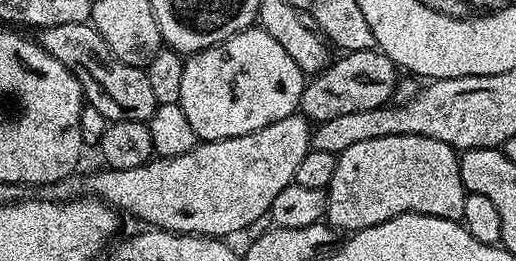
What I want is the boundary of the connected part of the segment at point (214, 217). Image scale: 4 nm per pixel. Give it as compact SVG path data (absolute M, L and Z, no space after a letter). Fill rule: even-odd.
M295 113L276 121L259 131L253 131L240 137L224 139L216 143L199 142L188 153L180 157L164 159L151 158L150 162L140 165L136 169L101 169L95 175L82 175L75 173L66 179L55 183L47 183L41 188L40 195L43 199L65 201L79 197L93 197L110 204L119 212L127 211L138 219L143 219L143 224L159 231L172 231L180 235L204 235L207 237L230 237L245 232L246 227L269 212L272 200L280 189L294 182L296 168L300 161L309 153L311 148L312 124L305 115Z

